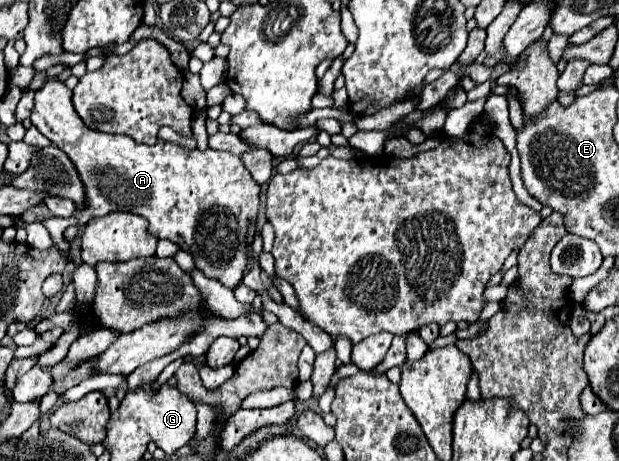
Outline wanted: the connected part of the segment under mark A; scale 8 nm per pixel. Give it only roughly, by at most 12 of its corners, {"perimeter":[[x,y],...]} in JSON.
{"perimeter":[[50,78],[32,124],[116,210],[236,288],[260,186],[220,150],[90,130]]}

